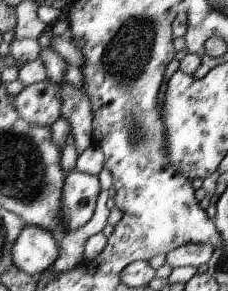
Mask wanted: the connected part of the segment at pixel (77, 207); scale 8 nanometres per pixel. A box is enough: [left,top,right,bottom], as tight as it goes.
[60,170,100,233]

